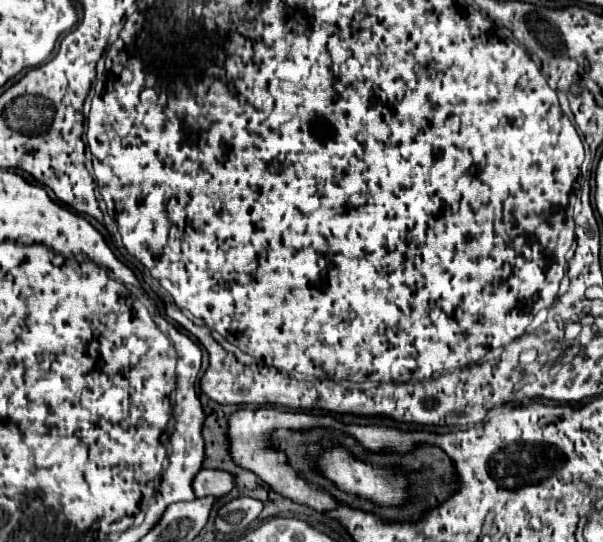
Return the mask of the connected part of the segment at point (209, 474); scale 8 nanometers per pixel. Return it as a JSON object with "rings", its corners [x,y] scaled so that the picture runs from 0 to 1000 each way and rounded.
{"rings":[[[333,865],[327,880],[320,880],[320,910],[323,917],[367,917],[386,902],[386,880],[373,869],[360,865]]]}

